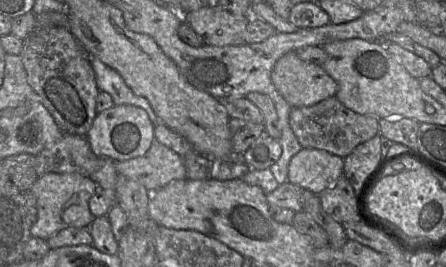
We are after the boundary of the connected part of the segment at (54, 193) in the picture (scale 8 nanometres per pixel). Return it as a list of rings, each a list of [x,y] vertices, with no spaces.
[[[47,173],[39,176],[34,184],[37,214],[30,230],[32,237],[47,240],[66,228],[88,228],[94,219],[89,200],[96,189],[96,184],[89,177],[78,173]]]

